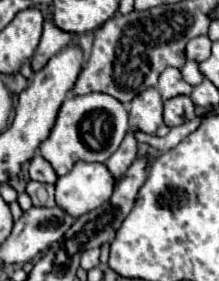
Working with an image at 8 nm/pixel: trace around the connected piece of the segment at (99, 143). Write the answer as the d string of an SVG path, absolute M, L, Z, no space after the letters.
M107 93L75 95L63 101L49 137L39 145L39 153L53 165L57 175L65 175L79 159L105 163L119 149L127 129L127 109L115 97L109 97Z

